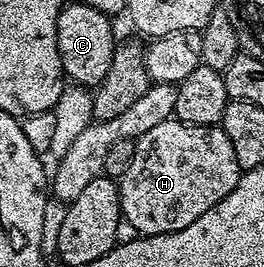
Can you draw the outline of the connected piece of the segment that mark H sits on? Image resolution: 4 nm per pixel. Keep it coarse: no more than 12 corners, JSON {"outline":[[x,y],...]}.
{"outline":[[176,117],[119,180],[138,236],[187,229],[242,177],[220,126]]}

